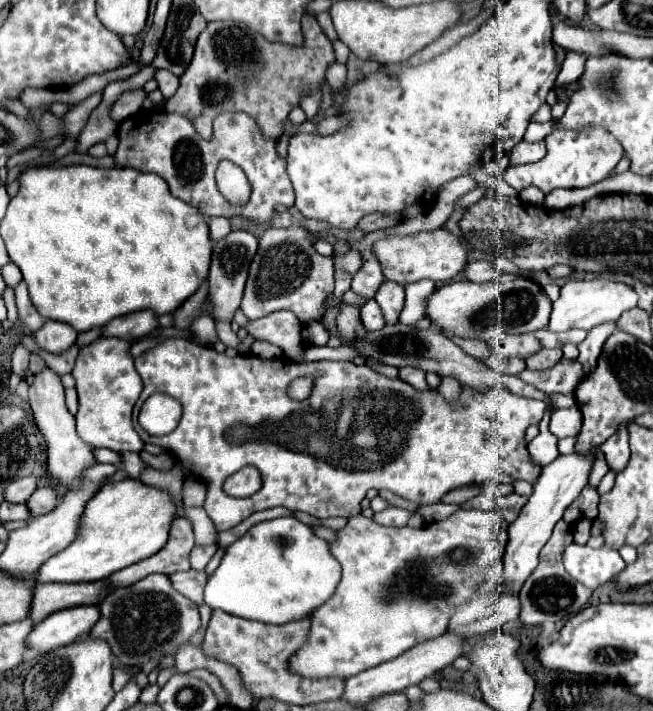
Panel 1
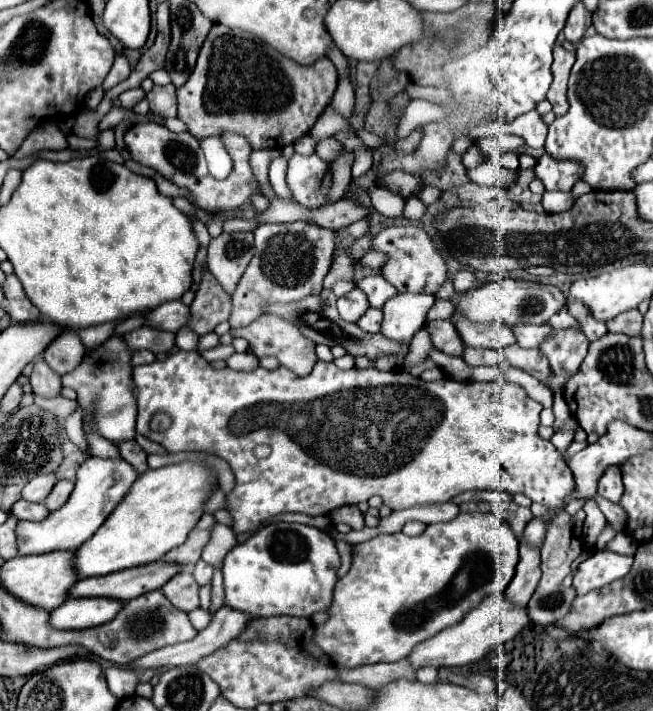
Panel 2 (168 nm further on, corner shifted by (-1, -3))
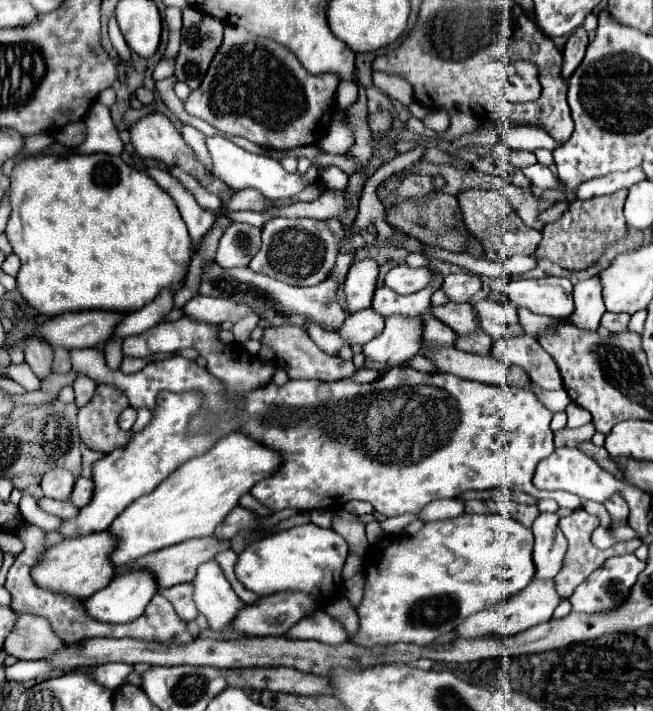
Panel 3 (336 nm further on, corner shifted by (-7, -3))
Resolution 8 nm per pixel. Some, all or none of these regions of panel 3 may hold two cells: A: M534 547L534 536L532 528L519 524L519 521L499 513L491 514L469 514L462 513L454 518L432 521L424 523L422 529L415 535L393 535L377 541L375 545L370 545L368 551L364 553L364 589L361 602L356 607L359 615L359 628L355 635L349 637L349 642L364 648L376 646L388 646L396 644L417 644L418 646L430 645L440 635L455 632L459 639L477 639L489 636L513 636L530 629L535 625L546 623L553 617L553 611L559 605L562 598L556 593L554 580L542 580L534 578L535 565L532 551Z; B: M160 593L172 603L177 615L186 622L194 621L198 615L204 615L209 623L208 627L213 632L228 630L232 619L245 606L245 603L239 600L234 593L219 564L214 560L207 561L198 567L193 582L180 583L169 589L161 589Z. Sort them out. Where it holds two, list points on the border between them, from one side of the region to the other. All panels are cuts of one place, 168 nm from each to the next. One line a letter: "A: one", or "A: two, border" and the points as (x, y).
A: two, border (534, 579), (525, 588), (510, 595), (498, 604), (470, 614), (454, 631)
B: two, border (192, 582), (192, 599), (195, 607), (201, 614)

